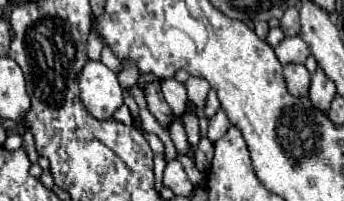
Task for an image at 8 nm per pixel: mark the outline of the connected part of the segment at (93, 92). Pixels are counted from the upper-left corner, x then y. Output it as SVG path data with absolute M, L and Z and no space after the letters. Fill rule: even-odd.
M101 61L85 63L79 77L79 87L83 105L99 121L111 119L113 113L123 105L123 89L117 75Z

